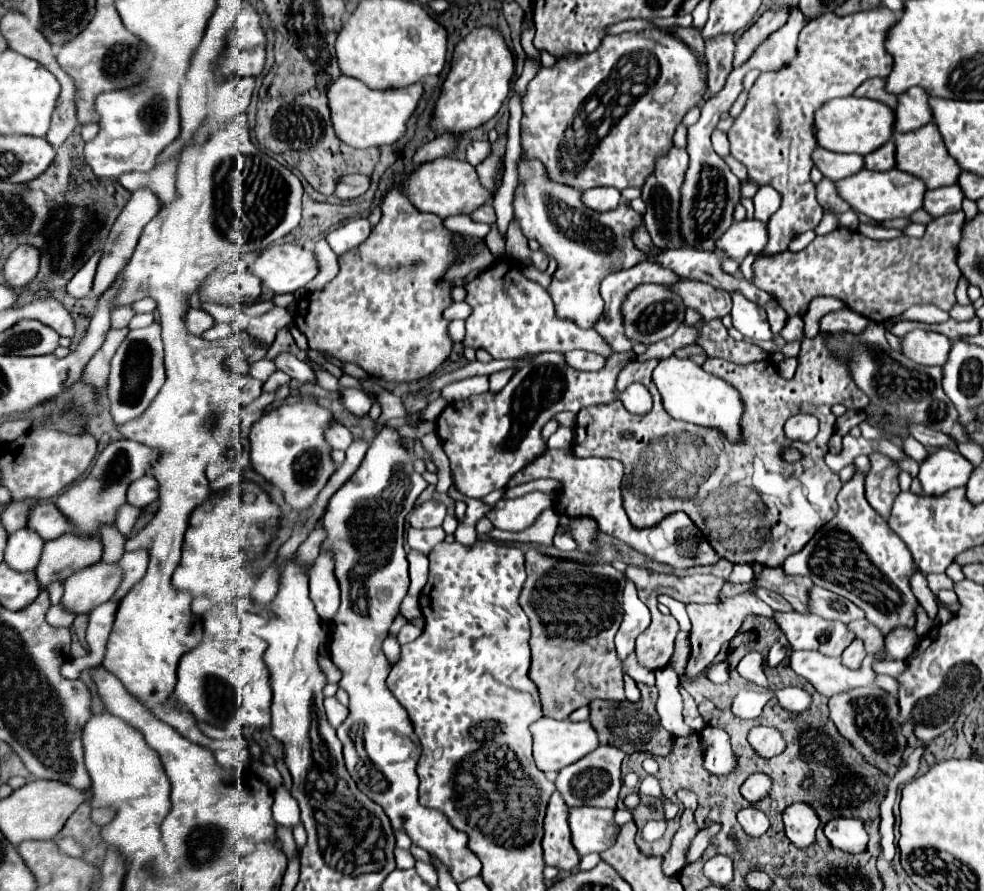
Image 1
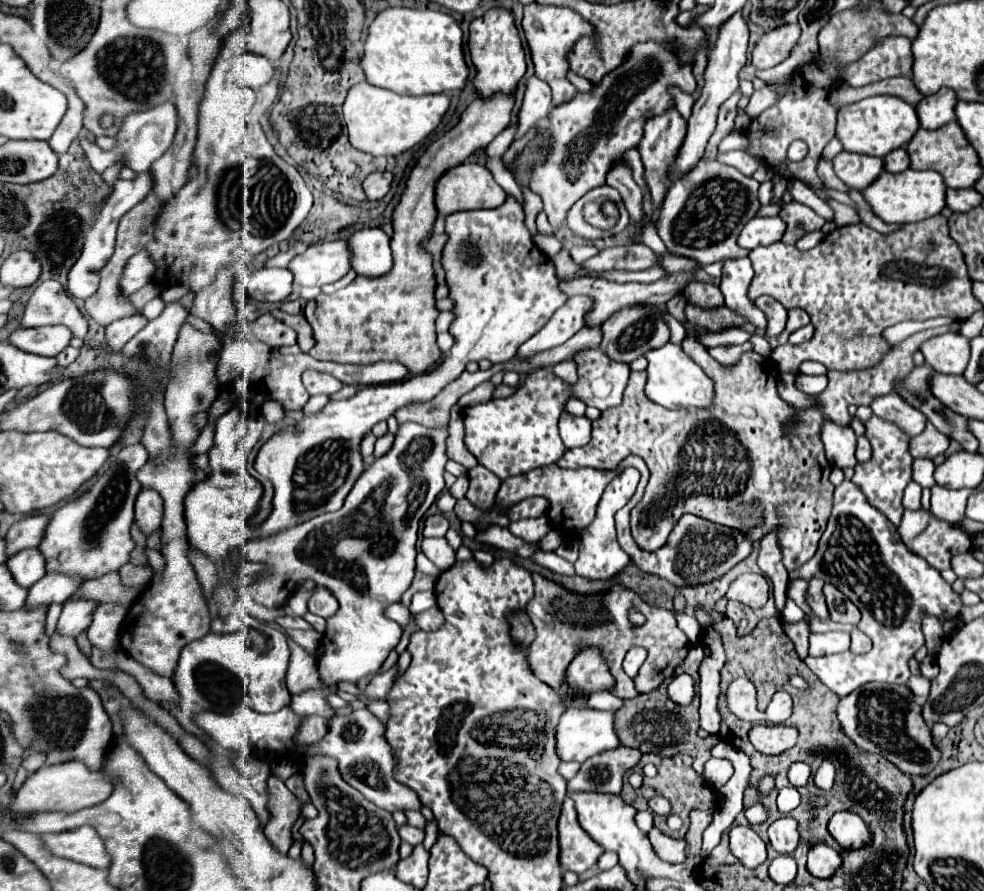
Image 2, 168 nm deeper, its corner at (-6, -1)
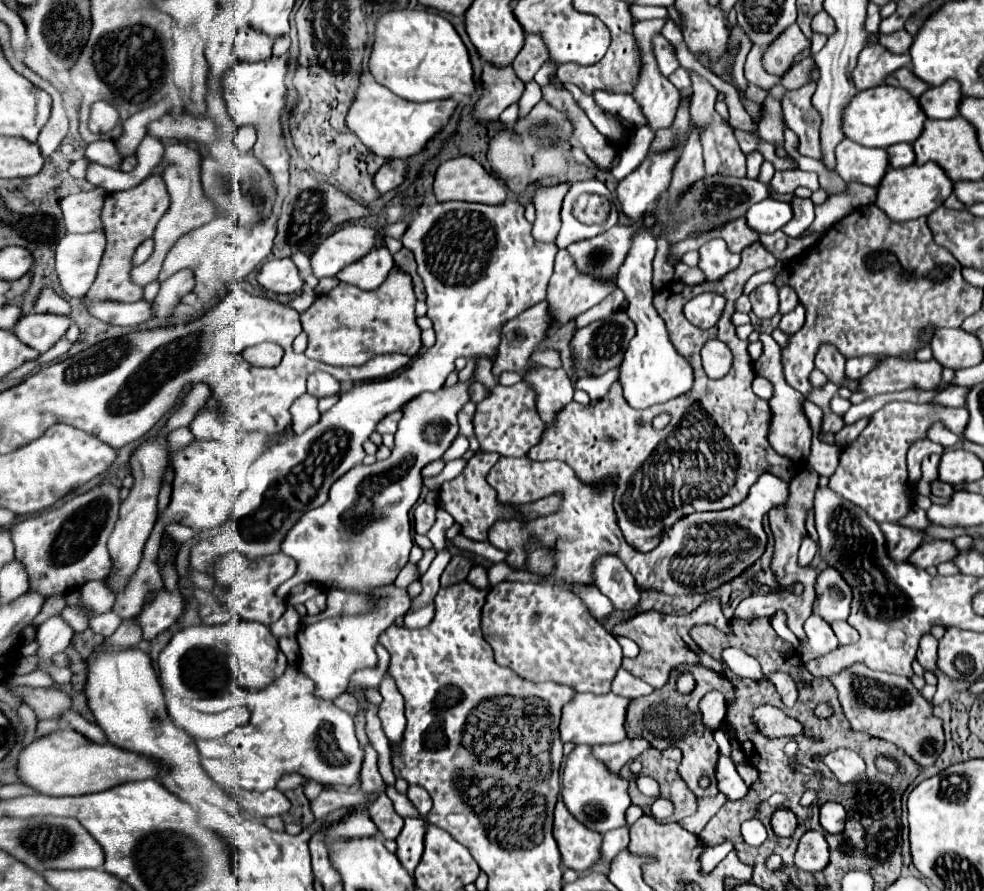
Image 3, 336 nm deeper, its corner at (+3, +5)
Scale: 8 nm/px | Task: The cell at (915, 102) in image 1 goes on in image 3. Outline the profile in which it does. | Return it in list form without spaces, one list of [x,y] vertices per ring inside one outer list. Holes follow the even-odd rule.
[[[947,80],[937,88],[929,88],[923,96],[919,96],[919,104],[927,118],[955,118],[959,114],[957,106],[961,100],[961,86],[957,80]]]

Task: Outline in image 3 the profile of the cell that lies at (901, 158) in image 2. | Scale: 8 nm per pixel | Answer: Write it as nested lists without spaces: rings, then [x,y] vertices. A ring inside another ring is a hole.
[[[893,144],[893,148],[887,148],[887,154],[891,168],[905,168],[915,160],[911,144]]]

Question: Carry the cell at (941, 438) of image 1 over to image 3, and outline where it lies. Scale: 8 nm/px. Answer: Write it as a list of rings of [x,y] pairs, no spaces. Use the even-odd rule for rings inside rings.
[[[823,346],[814,360],[815,368],[819,368],[831,382],[835,382],[841,388],[855,392],[861,392],[861,382],[859,380],[849,380],[845,376],[845,358],[837,352],[833,346]]]

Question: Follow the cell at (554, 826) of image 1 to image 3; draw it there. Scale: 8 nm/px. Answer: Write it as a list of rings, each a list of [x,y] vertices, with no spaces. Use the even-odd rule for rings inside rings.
[[[559,798],[559,802],[557,802],[557,806],[555,806],[553,836],[555,836],[557,844],[559,844],[559,852],[561,852],[561,856],[563,856],[563,864],[565,864],[567,868],[579,872],[579,874],[585,872],[587,868],[591,868],[591,866],[601,858],[601,856],[599,856],[601,834],[597,834],[597,832],[593,832],[593,830],[581,826],[581,822],[577,822],[577,820],[569,814],[569,810],[567,810],[565,804],[561,802],[561,798]]]

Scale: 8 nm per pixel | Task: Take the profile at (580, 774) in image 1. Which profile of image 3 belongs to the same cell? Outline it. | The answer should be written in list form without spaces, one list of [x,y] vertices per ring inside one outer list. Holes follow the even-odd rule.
[[[621,740],[609,746],[593,746],[593,756],[601,760],[609,772],[619,772],[629,760],[635,760],[645,748],[649,748],[647,740]]]

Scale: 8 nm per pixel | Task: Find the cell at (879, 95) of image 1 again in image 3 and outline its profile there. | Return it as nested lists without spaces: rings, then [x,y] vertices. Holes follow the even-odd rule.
[[[901,68],[901,70],[893,72],[889,78],[885,78],[885,82],[907,90],[909,94],[913,94],[913,98],[921,96],[929,88],[929,84],[925,84],[923,80],[917,80],[917,76],[913,76],[913,72],[909,68]]]

